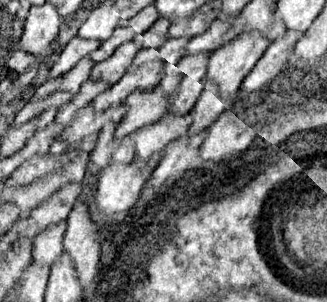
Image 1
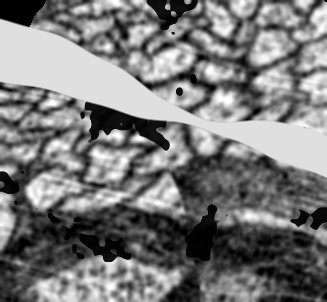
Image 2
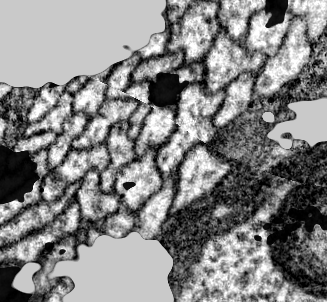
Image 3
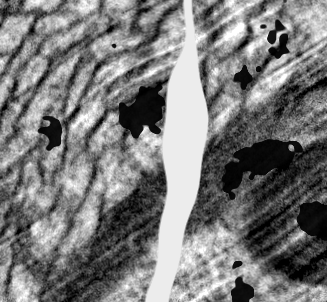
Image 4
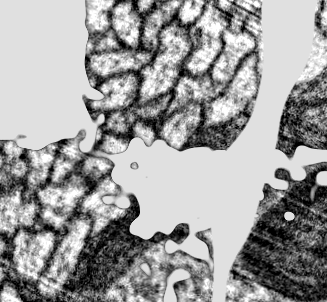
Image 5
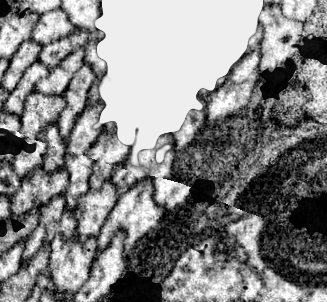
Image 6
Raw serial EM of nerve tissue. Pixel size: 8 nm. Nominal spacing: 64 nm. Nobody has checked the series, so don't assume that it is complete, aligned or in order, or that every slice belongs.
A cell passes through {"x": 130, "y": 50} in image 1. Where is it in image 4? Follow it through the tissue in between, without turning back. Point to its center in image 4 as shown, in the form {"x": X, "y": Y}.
{"x": 29, "y": 80}

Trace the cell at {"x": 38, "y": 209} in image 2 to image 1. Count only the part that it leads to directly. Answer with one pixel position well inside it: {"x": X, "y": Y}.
{"x": 120, "y": 185}

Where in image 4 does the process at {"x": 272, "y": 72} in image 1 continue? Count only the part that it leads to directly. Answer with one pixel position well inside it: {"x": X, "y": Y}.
{"x": 228, "y": 107}

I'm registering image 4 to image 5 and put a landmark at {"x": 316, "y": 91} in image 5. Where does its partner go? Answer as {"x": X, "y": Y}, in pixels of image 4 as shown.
{"x": 316, "y": 74}

